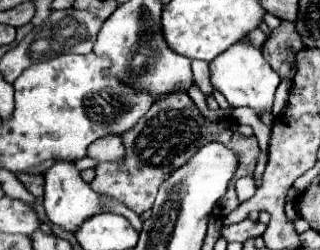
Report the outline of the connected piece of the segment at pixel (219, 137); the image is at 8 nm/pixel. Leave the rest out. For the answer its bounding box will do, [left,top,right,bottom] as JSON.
[90,92,258,216]

